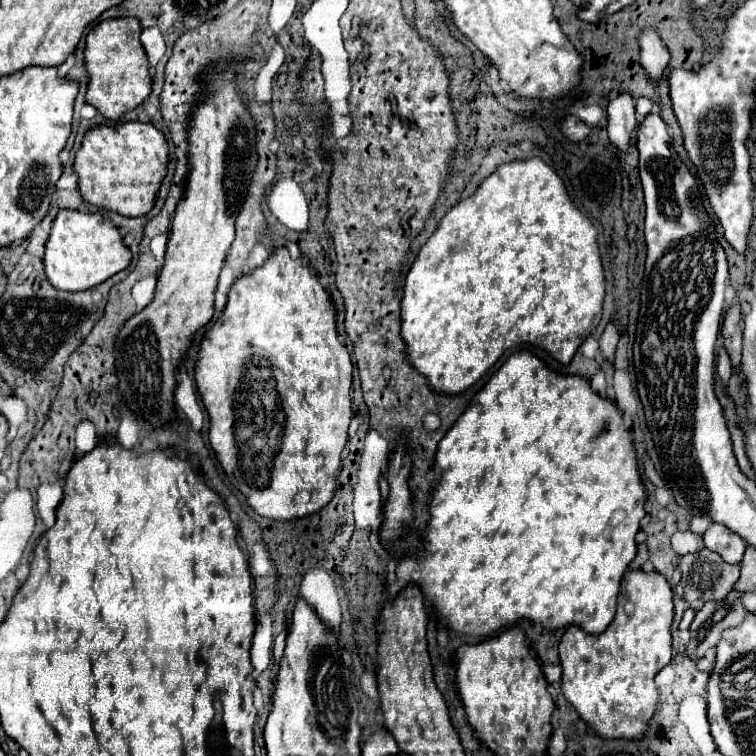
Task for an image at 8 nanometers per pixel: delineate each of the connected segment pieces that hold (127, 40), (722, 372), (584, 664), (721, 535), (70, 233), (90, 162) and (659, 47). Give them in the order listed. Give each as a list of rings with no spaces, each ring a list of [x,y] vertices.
[[[120,17],[98,23],[86,37],[86,69],[90,73],[86,101],[104,117],[116,121],[126,111],[136,109],[152,93],[152,77],[148,57],[140,43],[140,21],[136,17]]]
[[[724,347],[718,349],[718,363],[716,363],[716,371],[718,371],[718,375],[720,375],[720,379],[722,379],[724,387],[726,387],[728,379],[730,379],[730,375],[732,375],[732,363],[730,363],[730,357],[728,357],[728,353],[726,353]]]
[[[626,571],[620,587],[620,603],[614,621],[600,635],[588,635],[578,627],[568,627],[560,643],[562,693],[578,715],[604,739],[644,739],[648,723],[658,711],[660,699],[654,683],[656,673],[672,659],[670,625],[674,619],[672,589],[664,575],[652,571]]]
[[[712,523],[708,527],[704,533],[704,545],[730,563],[740,563],[746,551],[744,539],[720,523]]]
[[[62,209],[56,215],[44,255],[46,277],[52,283],[52,287],[60,291],[92,289],[98,283],[110,279],[114,273],[126,269],[130,261],[132,261],[132,253],[124,245],[120,229],[102,213]]]
[[[152,123],[100,125],[86,131],[82,147],[76,151],[74,171],[80,177],[80,193],[88,203],[118,211],[124,217],[142,217],[154,207],[168,171],[168,143]]]
[[[644,27],[640,31],[638,45],[640,45],[640,65],[644,67],[648,79],[652,83],[658,83],[664,75],[664,69],[670,63],[668,47],[664,45],[654,27]]]

